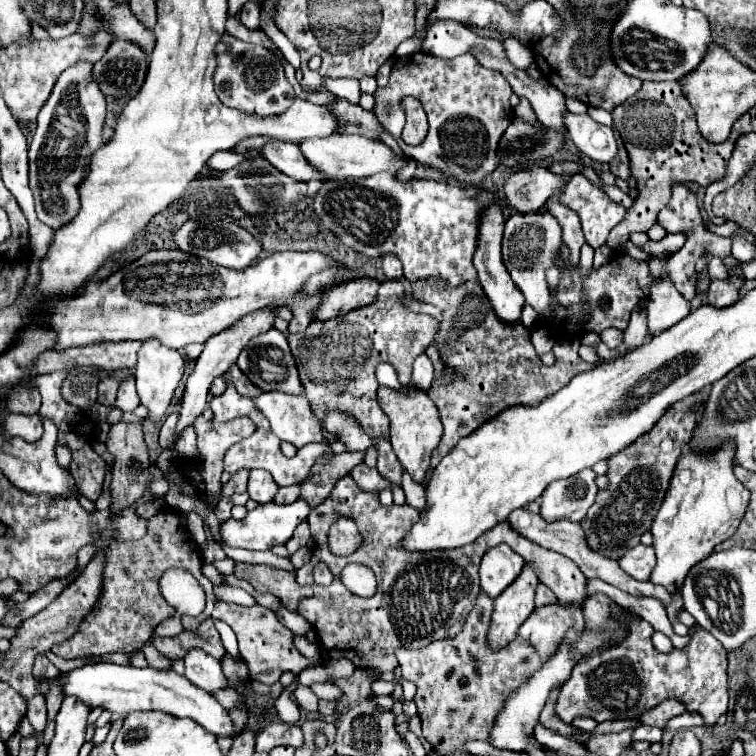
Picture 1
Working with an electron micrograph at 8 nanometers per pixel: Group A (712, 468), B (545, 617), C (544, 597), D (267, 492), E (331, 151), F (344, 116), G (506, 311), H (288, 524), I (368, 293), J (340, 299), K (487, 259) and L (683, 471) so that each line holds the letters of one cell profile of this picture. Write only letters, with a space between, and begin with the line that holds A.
A L
B
C
D
E
F
G K
H
I J

